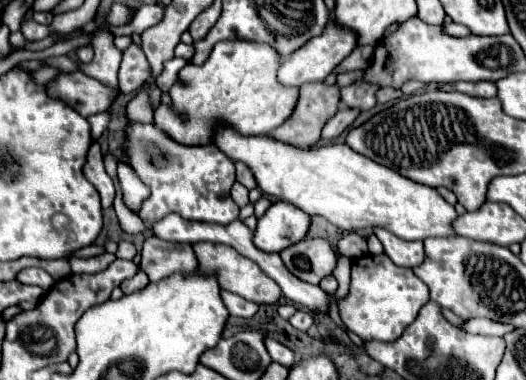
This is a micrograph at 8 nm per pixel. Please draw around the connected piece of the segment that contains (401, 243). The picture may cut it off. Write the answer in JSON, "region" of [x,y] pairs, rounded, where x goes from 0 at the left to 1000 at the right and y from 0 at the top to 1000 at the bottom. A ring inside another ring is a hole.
{"region":[[[709,600],[713,621],[724,632],[732,668],[755,695],[770,705],[797,700],[804,689],[804,637],[774,637],[736,611],[732,600]]]}

